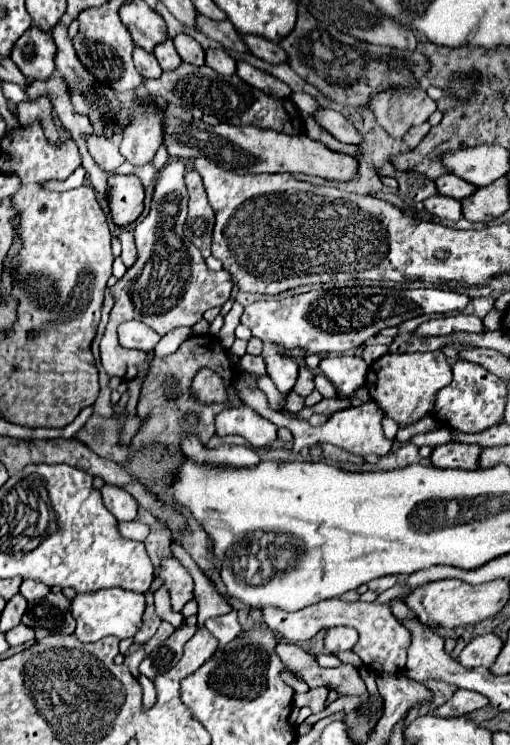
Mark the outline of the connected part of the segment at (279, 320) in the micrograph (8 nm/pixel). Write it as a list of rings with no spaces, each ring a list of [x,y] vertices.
[[[356,286],[334,290],[312,290],[282,300],[254,302],[244,308],[242,324],[252,330],[252,336],[264,342],[262,358],[268,376],[282,394],[289,394],[298,377],[299,366],[288,355],[294,348],[304,348],[306,354],[346,352],[362,346],[388,326],[398,326],[420,314],[446,314],[462,310],[470,302],[468,296],[442,288],[380,288]]]

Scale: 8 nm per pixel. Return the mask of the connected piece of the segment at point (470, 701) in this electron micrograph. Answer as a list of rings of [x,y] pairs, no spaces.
[[[458,688],[454,692],[454,696],[446,704],[442,704],[442,706],[438,706],[434,710],[434,714],[436,716],[444,716],[444,718],[446,716],[464,716],[464,714],[470,714],[470,712],[486,706],[486,704],[488,704],[486,696],[482,696],[482,694],[474,692],[474,690]]]

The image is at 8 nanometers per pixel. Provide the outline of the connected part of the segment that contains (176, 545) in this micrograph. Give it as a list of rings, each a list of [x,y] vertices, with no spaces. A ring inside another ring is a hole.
[[[172,540],[170,548],[172,548],[172,554],[184,564],[184,568],[194,578],[194,594],[196,594],[196,602],[198,602],[198,616],[196,616],[198,618],[198,628],[204,626],[204,622],[208,618],[228,614],[232,610],[232,606],[226,602],[224,596],[218,594],[218,590],[214,588],[214,584],[204,576],[204,572],[196,566],[196,562],[182,548],[182,544],[178,540]]]

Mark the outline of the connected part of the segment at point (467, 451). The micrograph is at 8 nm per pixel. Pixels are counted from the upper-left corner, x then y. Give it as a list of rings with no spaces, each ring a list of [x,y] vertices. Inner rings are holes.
[[[448,442],[442,446],[432,448],[430,462],[438,468],[462,468],[462,470],[474,470],[478,466],[478,444],[456,444]]]

